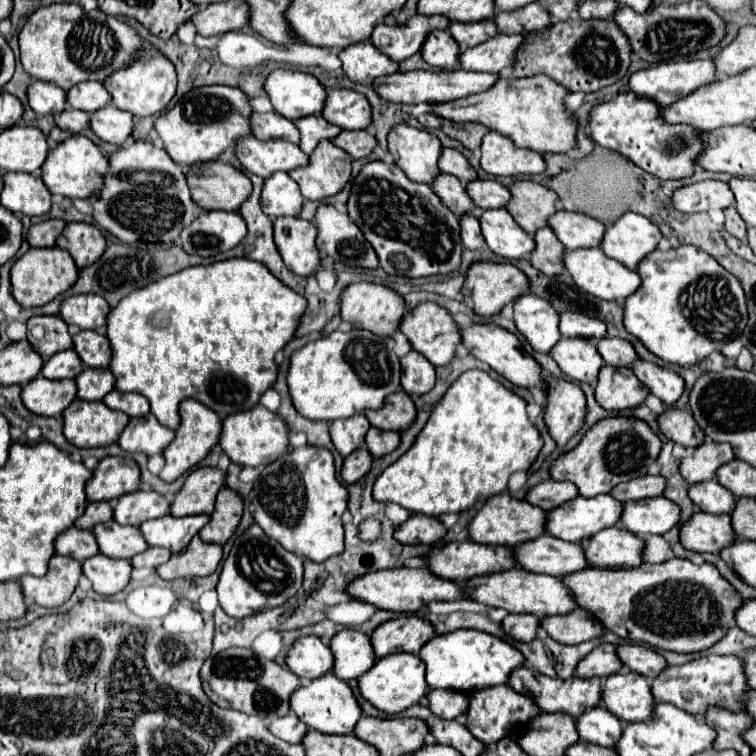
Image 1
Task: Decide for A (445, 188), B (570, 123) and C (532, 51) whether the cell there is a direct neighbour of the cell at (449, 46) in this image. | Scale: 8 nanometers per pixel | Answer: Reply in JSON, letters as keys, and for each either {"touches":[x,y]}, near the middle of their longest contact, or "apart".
{"A":"apart","B":"apart","C":"apart"}

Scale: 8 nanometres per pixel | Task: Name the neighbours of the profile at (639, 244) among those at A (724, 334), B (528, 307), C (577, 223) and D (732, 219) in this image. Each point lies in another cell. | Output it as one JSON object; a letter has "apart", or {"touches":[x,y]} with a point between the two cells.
{"A":{"touches":[643,258]},"B":"apart","C":{"touches":[603,236]},"D":"apart"}

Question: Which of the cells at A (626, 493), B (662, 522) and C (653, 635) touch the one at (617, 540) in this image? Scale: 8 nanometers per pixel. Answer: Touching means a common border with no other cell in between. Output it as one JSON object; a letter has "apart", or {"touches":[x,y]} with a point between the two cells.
{"A":"apart","B":{"touches":[630,532]},"C":{"touches":[614,568]}}

